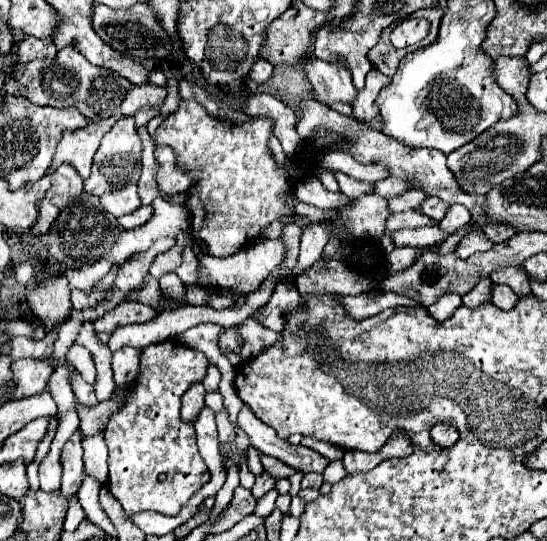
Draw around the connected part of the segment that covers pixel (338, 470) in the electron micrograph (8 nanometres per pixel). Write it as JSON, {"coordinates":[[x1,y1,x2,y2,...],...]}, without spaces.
{"coordinates":[[334,460,334,462,330,462,328,466,326,466,326,470,324,470,324,482,328,482,328,484,336,484,336,482,340,482,344,476,346,476,346,470,344,470,344,464,342,464,342,460]]}

